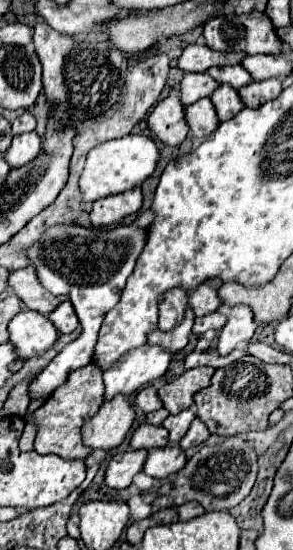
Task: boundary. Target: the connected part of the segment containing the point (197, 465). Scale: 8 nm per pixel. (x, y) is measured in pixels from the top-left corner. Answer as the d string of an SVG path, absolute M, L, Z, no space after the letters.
M239 435L235 437L227 437L223 443L217 445L203 445L191 459L187 459L187 465L175 473L175 477L171 479L173 489L169 491L169 495L157 495L155 501L151 503L151 511L159 511L163 507L179 507L187 501L197 501L199 505L203 505L203 509L207 511L229 511L233 509L237 503L241 503L257 477L257 451Z

